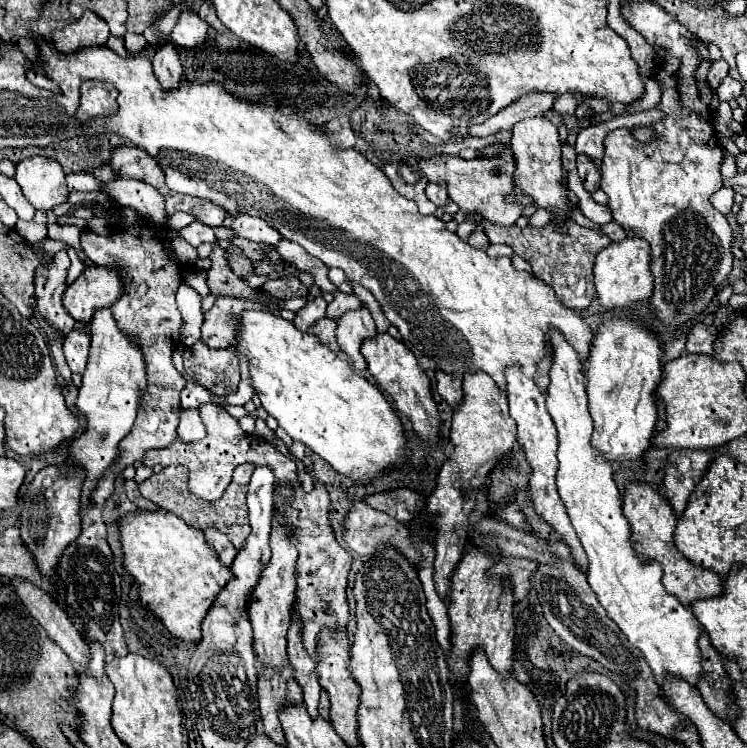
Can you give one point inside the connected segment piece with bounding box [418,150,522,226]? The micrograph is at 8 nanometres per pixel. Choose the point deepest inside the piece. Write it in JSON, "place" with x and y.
{"place":[479,186]}

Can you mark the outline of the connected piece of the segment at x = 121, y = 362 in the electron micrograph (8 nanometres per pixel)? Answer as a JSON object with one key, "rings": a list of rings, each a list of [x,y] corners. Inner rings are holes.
{"rings":[[[98,308],[94,318],[90,320],[90,360],[86,372],[82,374],[82,386],[76,400],[78,410],[86,416],[86,432],[70,446],[70,460],[66,466],[80,466],[86,468],[88,476],[82,486],[82,510],[90,506],[90,492],[94,482],[114,464],[118,456],[118,442],[130,432],[134,426],[140,392],[146,386],[146,364],[144,354],[134,336],[124,334],[114,320],[110,308]]]}

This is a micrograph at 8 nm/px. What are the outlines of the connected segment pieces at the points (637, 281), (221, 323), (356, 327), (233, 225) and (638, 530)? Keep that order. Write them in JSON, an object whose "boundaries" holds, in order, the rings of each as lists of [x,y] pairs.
{"boundaries":[[[[632,236],[622,242],[612,242],[608,248],[598,252],[594,264],[594,284],[598,294],[598,304],[606,310],[630,308],[652,296],[652,276],[650,276],[650,250],[646,240],[634,240]]],[[[218,296],[216,304],[204,314],[202,340],[210,348],[232,346],[238,340],[238,316],[246,310],[268,310],[268,308],[246,298]]],[[[360,308],[358,312],[350,312],[350,316],[342,316],[342,320],[338,322],[338,330],[336,330],[336,340],[338,340],[338,348],[340,352],[344,352],[350,360],[354,370],[360,376],[366,376],[366,360],[360,354],[360,346],[364,340],[374,338],[376,332],[376,324],[370,316],[368,308]]],[[[238,212],[236,218],[228,224],[228,228],[238,238],[246,238],[246,240],[252,240],[252,242],[262,242],[262,244],[276,246],[282,240],[278,230],[274,230],[266,220],[262,220],[260,216],[244,214],[244,212]]],[[[628,484],[622,500],[622,514],[630,524],[630,536],[634,540],[634,552],[642,560],[654,560],[660,562],[664,568],[664,588],[674,594],[684,606],[690,606],[696,600],[708,600],[722,594],[722,578],[718,578],[710,570],[696,568],[686,560],[676,548],[674,548],[674,528],[676,528],[676,516],[666,502],[666,498],[660,494],[658,488],[652,488],[648,484]]]]}

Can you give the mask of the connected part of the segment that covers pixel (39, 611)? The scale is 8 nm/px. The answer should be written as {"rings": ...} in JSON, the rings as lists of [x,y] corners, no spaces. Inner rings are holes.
{"rings":[[[12,580],[14,590],[30,614],[40,622],[48,636],[68,654],[78,672],[86,672],[90,664],[88,644],[82,640],[78,628],[66,616],[66,612],[56,604],[56,600],[26,580]]]}

